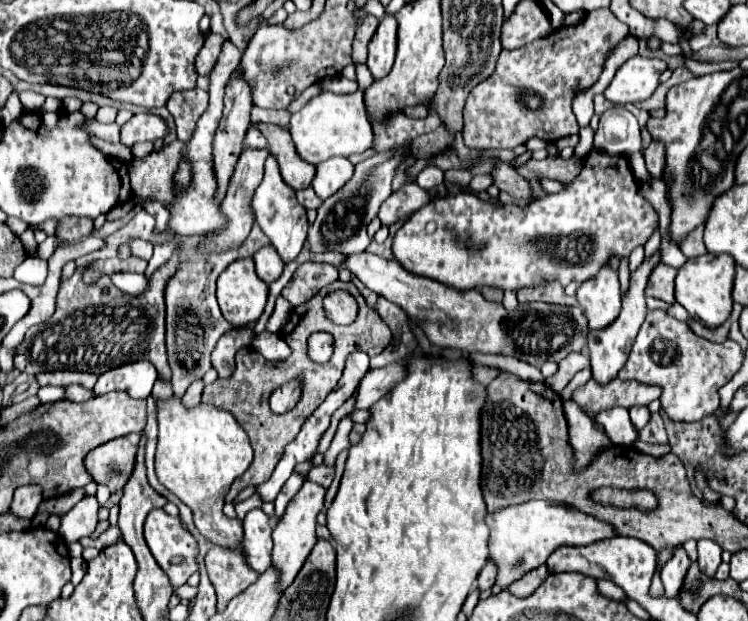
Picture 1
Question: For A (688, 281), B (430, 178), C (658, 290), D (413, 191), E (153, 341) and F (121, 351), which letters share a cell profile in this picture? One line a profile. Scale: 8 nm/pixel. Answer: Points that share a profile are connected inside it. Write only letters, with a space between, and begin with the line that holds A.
A
B
C
D
E F

